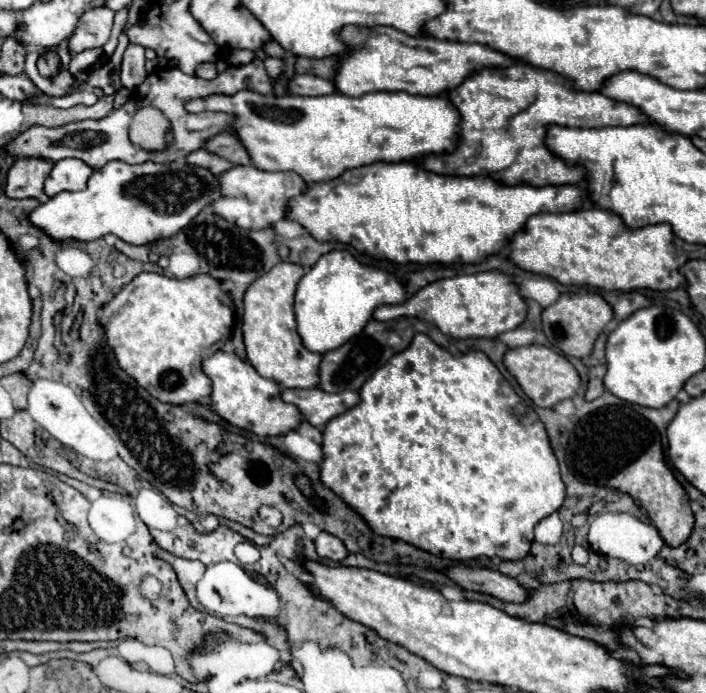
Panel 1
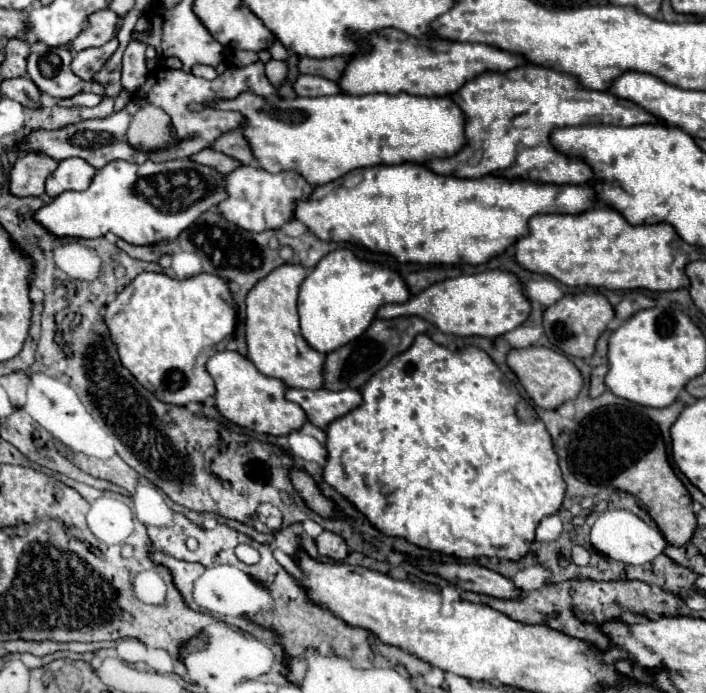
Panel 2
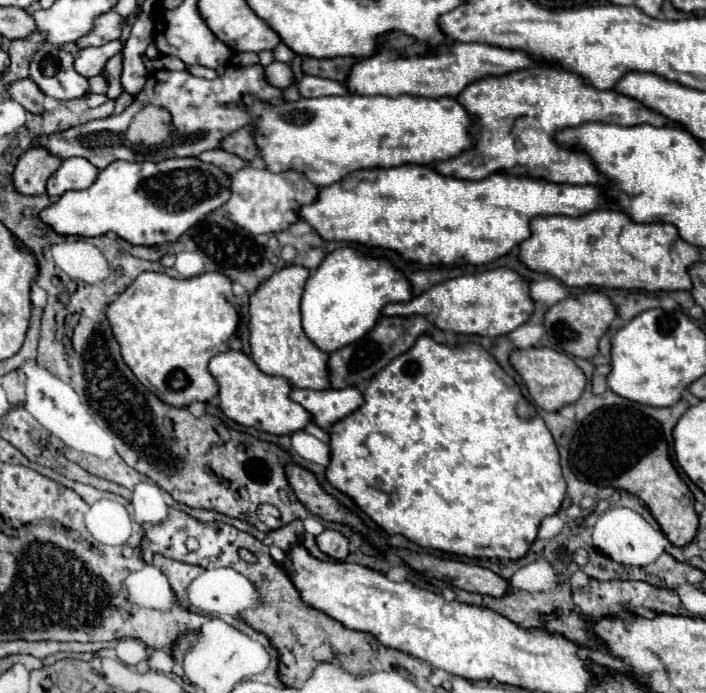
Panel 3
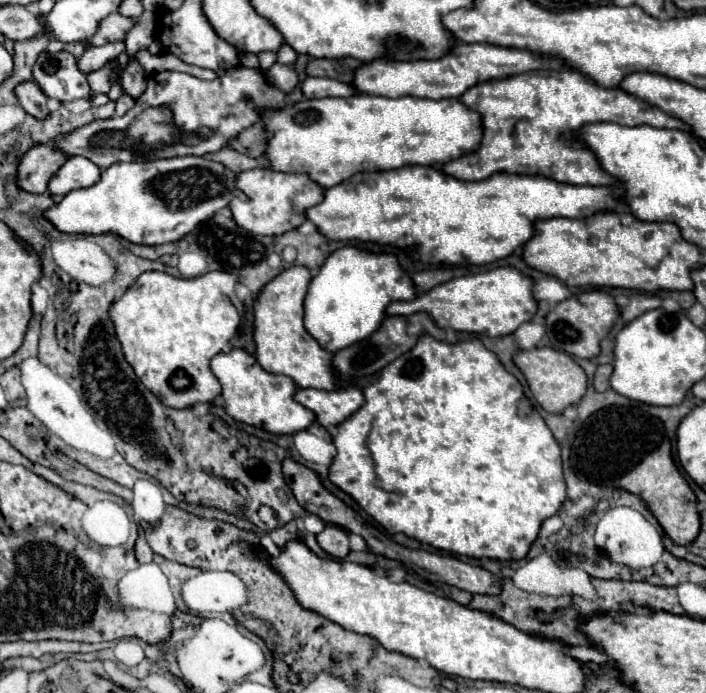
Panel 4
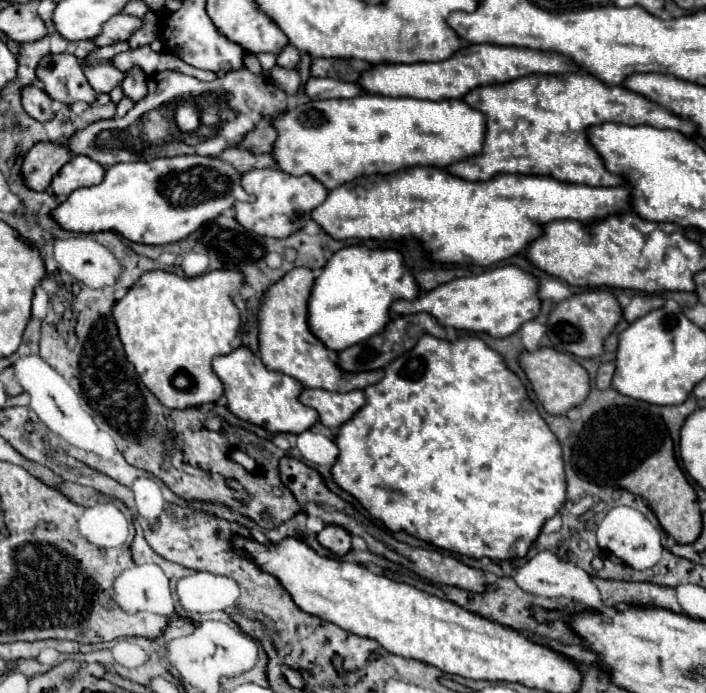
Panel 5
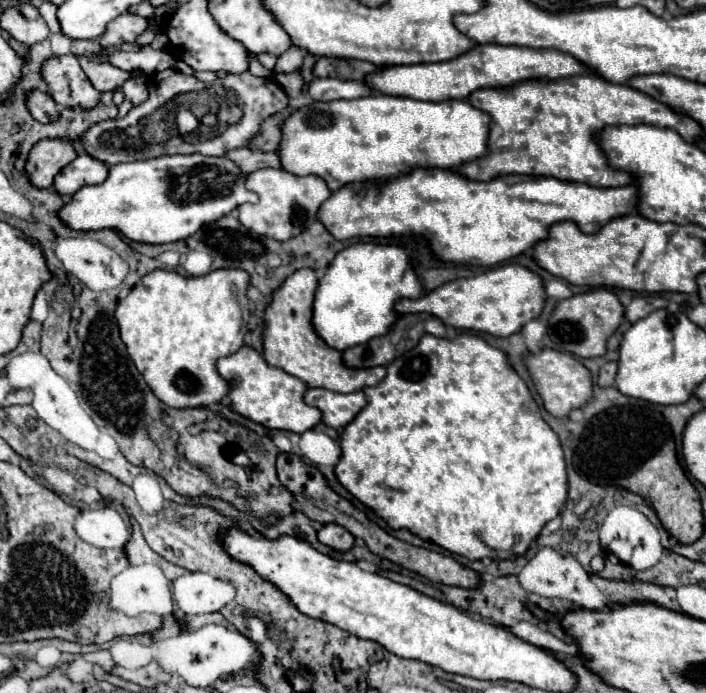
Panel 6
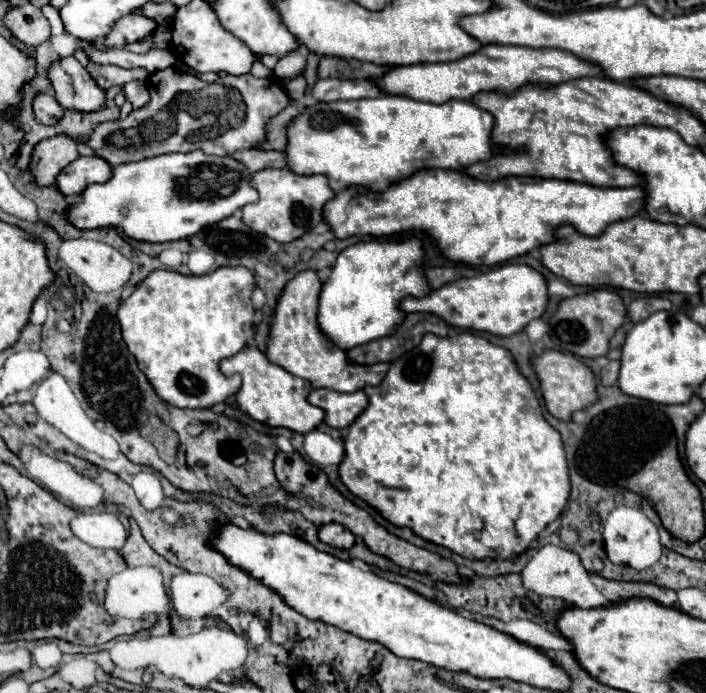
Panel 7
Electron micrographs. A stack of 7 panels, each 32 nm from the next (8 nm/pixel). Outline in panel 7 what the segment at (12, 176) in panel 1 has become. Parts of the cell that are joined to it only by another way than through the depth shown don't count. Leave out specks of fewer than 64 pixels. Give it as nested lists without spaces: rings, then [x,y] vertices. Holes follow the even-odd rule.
[[[66,134],[42,140],[32,154],[32,172],[36,176],[38,184],[52,186],[56,182],[56,176],[64,166],[68,166],[72,160],[76,160],[78,154],[78,142]]]

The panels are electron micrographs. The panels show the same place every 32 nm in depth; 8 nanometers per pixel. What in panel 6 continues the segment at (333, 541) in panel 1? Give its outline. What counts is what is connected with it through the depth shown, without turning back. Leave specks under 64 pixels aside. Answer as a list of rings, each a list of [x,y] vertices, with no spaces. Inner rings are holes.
[[[324,524],[322,530],[318,530],[318,540],[338,552],[346,552],[354,544],[354,536],[340,524]]]

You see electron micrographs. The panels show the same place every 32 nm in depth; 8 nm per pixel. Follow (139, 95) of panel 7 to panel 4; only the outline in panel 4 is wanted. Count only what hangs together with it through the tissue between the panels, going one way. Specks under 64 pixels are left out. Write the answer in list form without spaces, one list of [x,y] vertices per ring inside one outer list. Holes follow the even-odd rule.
[[[130,60],[130,66],[126,70],[122,70],[120,86],[122,86],[124,94],[132,96],[134,100],[138,100],[144,94],[144,90],[146,90],[146,72],[142,70],[142,66],[136,60]]]

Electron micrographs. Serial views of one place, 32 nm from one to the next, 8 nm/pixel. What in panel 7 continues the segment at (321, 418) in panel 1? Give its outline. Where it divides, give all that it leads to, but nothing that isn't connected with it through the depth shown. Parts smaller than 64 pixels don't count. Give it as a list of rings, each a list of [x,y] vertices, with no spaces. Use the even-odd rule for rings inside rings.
[[[320,388],[320,390],[312,390],[308,400],[314,406],[324,408],[326,412],[324,422],[338,430],[346,430],[360,416],[360,412],[368,406],[368,396],[362,390],[344,394],[344,392]]]

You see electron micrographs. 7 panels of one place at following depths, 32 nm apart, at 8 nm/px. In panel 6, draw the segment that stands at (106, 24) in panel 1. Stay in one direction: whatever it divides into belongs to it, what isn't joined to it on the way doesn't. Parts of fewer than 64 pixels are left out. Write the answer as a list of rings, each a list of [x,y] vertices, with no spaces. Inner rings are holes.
[[[124,14],[118,16],[116,20],[112,20],[112,24],[108,24],[108,32],[102,36],[102,46],[104,48],[116,48],[122,46],[124,42],[134,42],[144,30],[150,28],[150,20],[136,16],[136,14]]]

